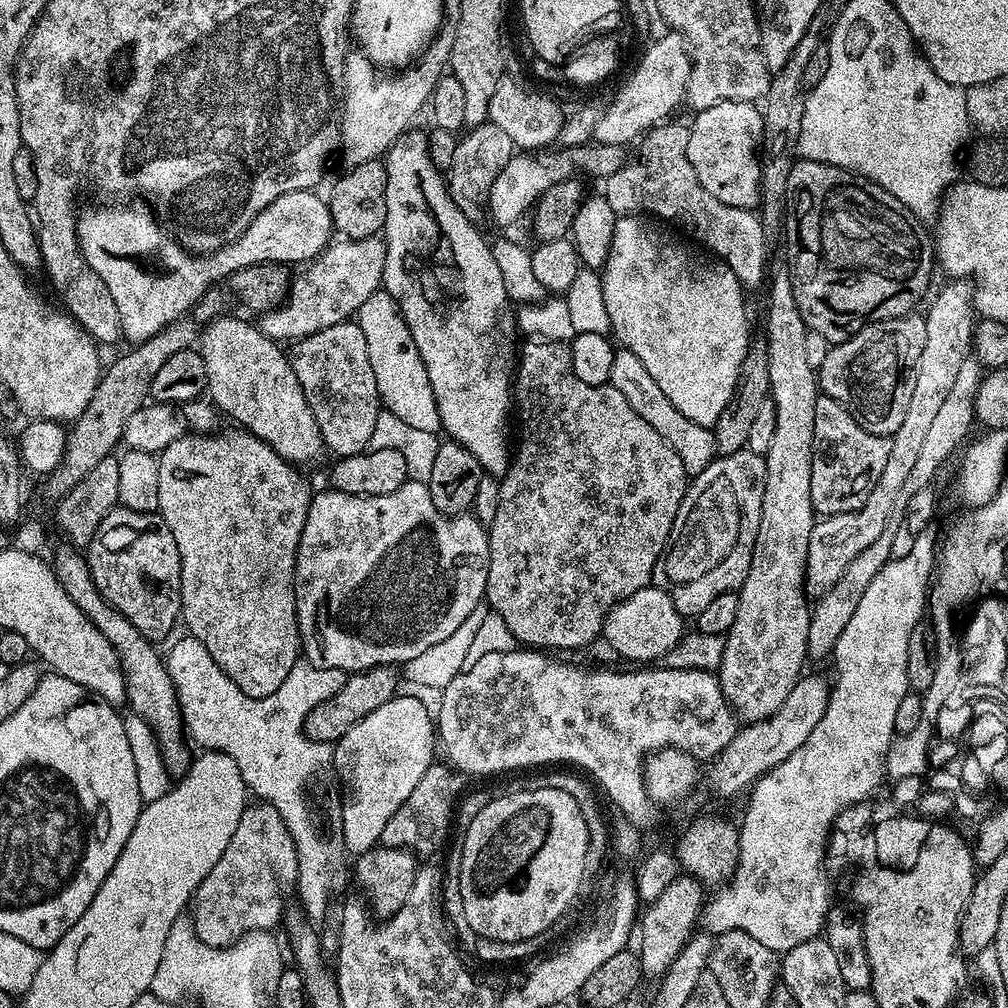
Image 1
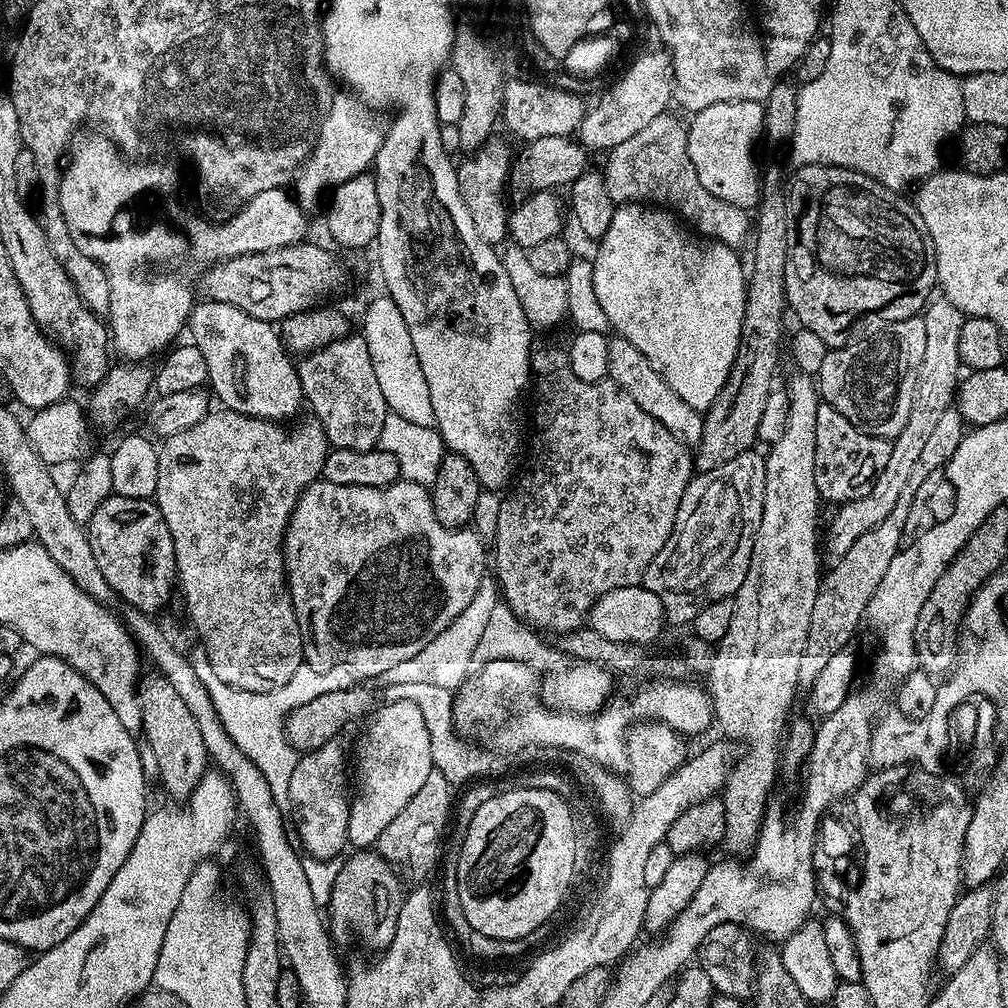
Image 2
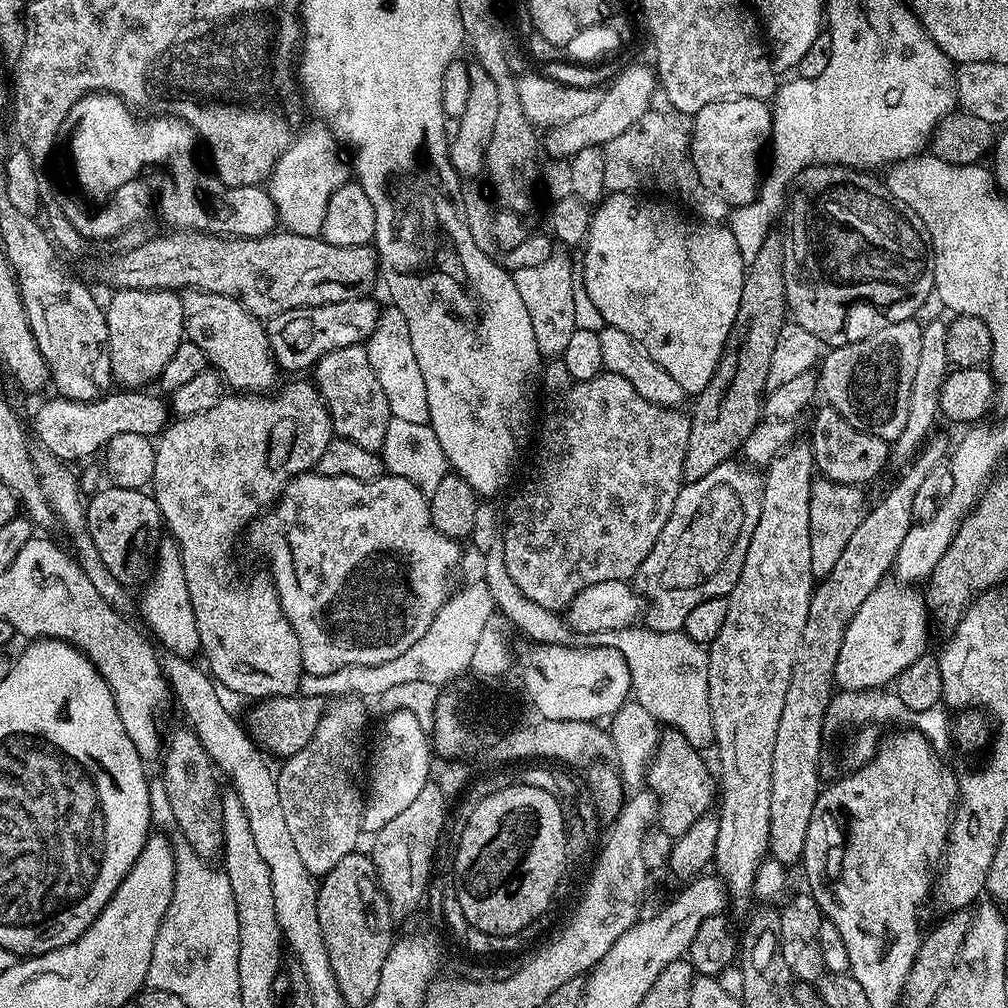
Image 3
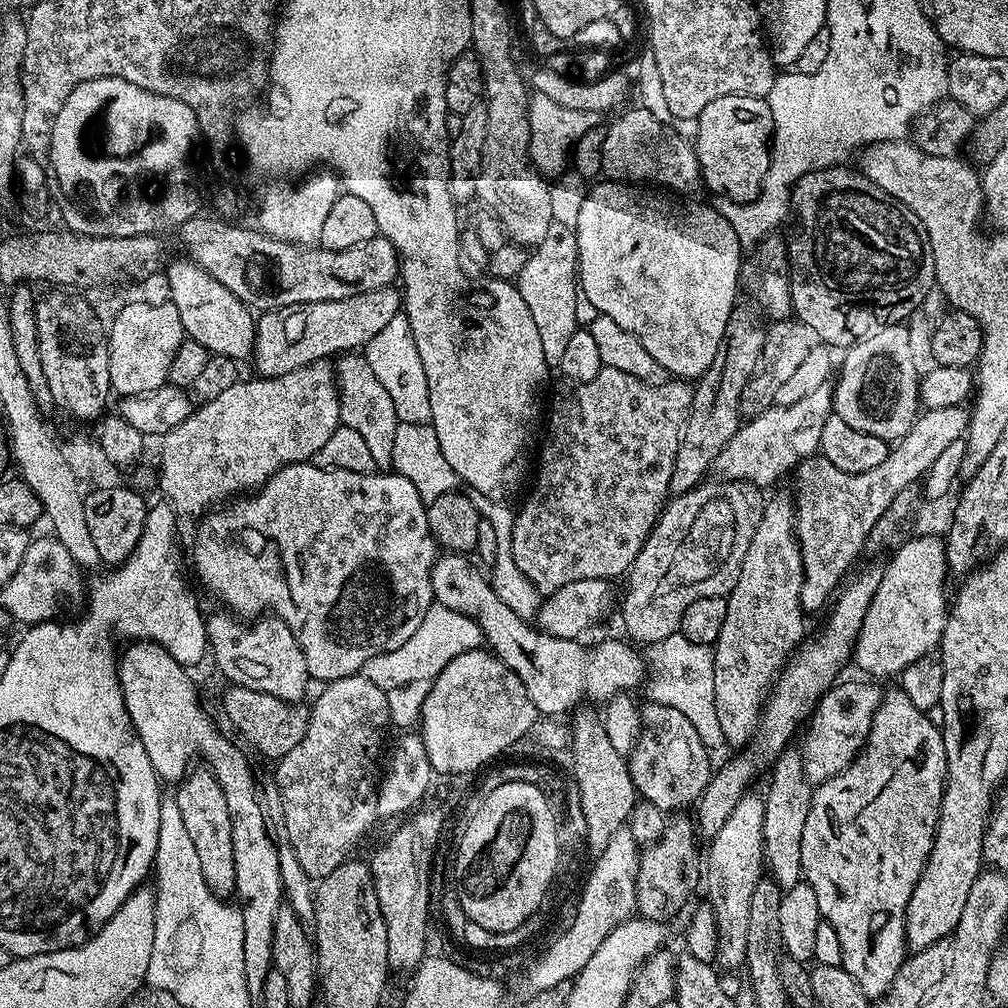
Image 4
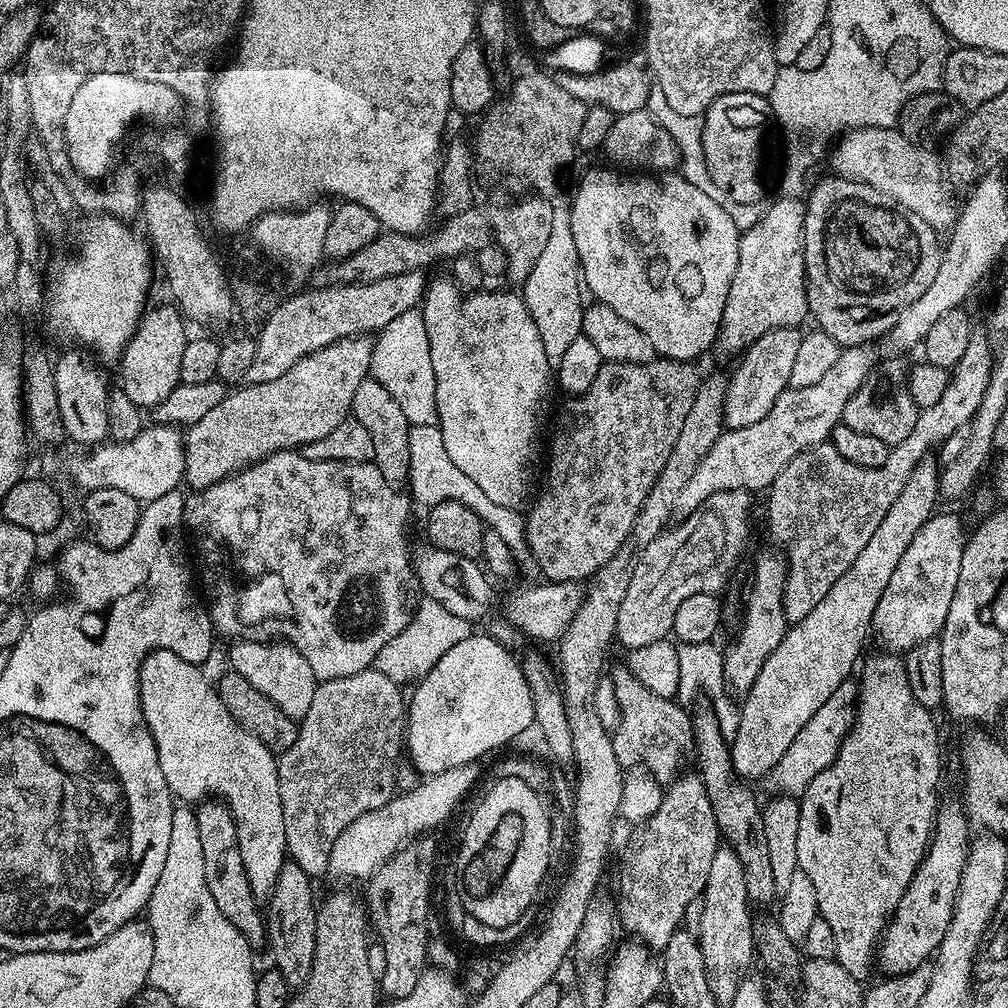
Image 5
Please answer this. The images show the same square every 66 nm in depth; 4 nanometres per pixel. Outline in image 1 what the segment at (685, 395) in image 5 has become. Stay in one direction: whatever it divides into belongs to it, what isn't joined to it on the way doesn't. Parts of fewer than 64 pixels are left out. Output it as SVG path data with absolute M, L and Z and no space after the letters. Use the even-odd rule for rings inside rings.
M542 340L528 342L518 352L518 363L514 368L512 395L515 407L520 408L520 420L524 423L524 445L520 453L511 457L508 473L499 481L498 510L491 525L486 528L488 534L488 577L486 578L486 604L493 613L501 616L510 632L521 645L532 650L552 650L548 648L581 648L587 649L596 639L602 636L604 620L608 611L620 604L630 594L649 587L652 584L652 571L658 558L668 547L668 538L672 534L672 523L678 514L678 506L690 483L690 474L682 466L682 458L667 442L645 422L634 414L626 398L618 394L609 383L590 386L574 374L568 344L559 344Z

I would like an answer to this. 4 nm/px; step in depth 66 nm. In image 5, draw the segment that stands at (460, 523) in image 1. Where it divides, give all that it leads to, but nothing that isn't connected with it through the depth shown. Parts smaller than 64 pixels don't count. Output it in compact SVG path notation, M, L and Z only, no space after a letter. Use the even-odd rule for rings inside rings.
M300 450L275 452L266 459L251 464L249 468L243 468L242 471L226 477L222 482L214 482L214 486L193 491L192 496L189 495L184 501L184 527L190 533L190 548L194 553L195 567L208 572L207 603L210 605L213 629L219 635L221 632L222 635L229 636L229 641L232 642L272 642L279 638L293 644L298 654L306 658L310 670L314 670L317 681L346 678L350 674L358 674L364 668L373 667L378 650L382 650L382 646L386 646L390 638L396 638L406 628L421 595L420 583L412 568L412 552L408 548L408 515L414 509L414 504L404 492L403 494L380 473L374 462L318 462L306 458Z

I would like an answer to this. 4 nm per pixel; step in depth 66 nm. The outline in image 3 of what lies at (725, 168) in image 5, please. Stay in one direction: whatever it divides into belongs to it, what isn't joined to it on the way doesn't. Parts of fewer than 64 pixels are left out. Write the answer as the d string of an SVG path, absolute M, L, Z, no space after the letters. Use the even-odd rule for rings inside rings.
M743 96L722 102L710 102L710 106L702 106L702 110L694 113L696 120L690 124L690 147L692 161L698 170L698 178L710 194L714 194L732 208L754 202L762 183L762 168L760 172L760 151L765 150L772 134L772 109L765 101L758 98Z

